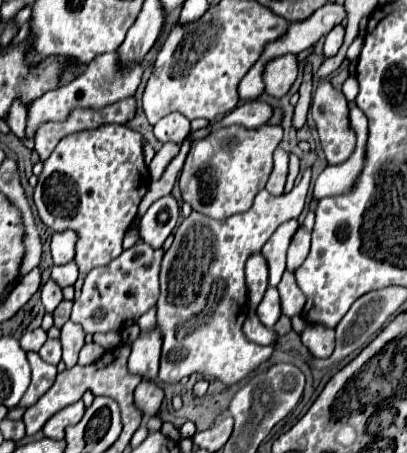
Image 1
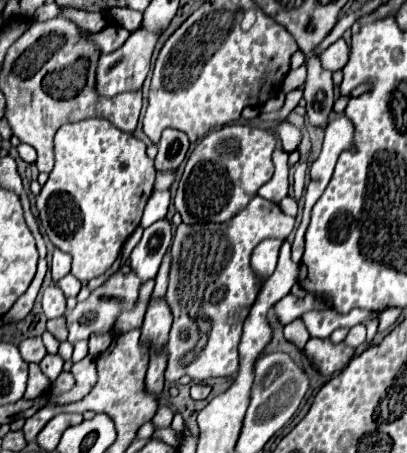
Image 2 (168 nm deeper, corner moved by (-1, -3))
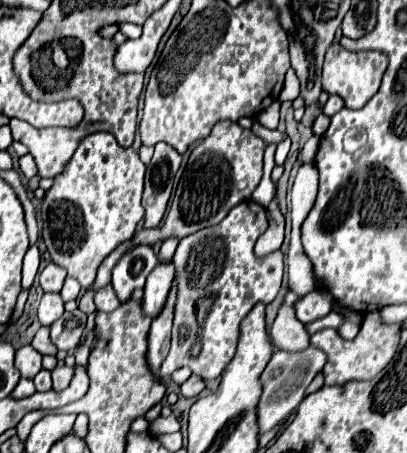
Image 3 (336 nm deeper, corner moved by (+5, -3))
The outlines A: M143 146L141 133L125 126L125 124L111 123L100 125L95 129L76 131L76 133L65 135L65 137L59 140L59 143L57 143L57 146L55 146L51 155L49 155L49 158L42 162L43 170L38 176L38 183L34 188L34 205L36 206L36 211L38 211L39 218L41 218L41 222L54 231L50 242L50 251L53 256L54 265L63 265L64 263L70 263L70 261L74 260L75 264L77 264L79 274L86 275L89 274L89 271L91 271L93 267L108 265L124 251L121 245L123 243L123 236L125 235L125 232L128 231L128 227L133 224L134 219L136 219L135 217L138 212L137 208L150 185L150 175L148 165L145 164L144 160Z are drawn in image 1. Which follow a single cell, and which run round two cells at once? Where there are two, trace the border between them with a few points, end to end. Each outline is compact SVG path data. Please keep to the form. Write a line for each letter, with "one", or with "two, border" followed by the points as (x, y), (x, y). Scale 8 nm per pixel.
A: two, border (54, 232), (64, 228), (71, 228), (77, 234), (74, 259)

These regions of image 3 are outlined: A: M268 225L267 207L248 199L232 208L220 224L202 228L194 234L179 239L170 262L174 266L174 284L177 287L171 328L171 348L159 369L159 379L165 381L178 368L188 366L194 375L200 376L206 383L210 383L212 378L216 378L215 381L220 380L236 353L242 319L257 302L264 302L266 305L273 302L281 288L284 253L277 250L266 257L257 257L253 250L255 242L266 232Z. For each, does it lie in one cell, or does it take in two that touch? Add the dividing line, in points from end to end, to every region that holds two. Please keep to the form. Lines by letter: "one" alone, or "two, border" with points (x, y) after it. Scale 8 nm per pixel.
A: one

